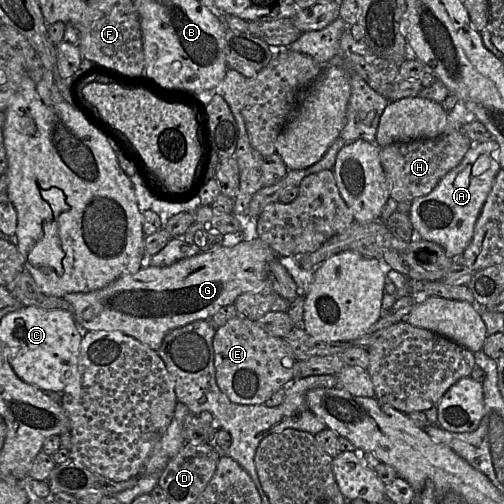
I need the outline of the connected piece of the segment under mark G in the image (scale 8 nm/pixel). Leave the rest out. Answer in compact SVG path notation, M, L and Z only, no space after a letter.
M261 239L225 247L212 248L170 266L142 267L134 274L124 274L107 286L87 293L68 293L63 299L73 307L75 322L87 331L120 331L157 351L170 331L197 320L209 320L222 307L231 305L245 292L262 287L267 279L268 264L278 258Z

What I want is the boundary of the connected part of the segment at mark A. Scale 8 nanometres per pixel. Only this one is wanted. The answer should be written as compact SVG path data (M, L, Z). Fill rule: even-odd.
M496 141L474 143L461 163L443 176L429 194L411 202L409 215L416 236L440 245L450 258L461 257L500 168Z

